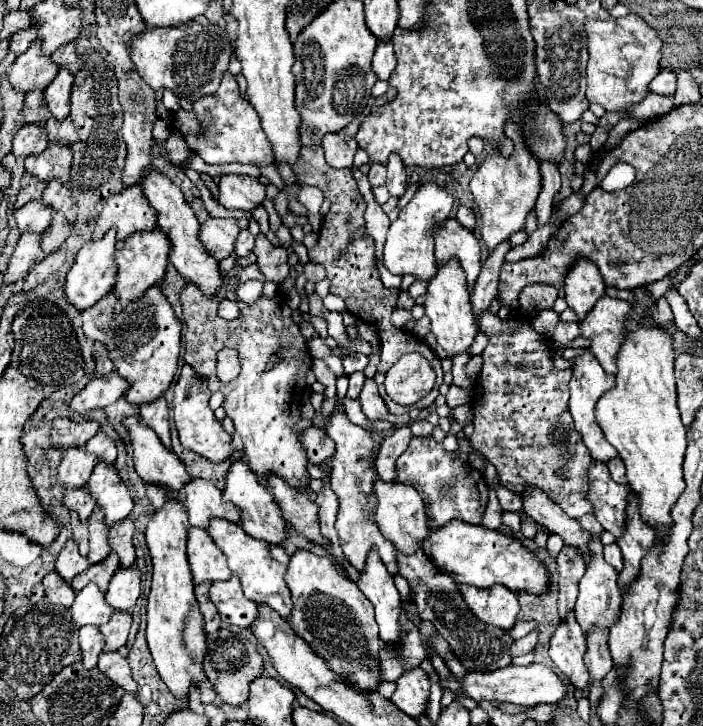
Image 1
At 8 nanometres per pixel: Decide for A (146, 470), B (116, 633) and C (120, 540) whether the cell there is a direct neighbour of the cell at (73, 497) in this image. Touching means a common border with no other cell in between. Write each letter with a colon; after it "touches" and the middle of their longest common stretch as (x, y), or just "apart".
A: apart
B: apart
C: apart

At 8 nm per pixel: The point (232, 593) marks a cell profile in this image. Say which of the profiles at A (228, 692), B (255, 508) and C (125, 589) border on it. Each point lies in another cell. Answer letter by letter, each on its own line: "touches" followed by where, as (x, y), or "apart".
A: touches (236, 626)
B: apart
C: apart

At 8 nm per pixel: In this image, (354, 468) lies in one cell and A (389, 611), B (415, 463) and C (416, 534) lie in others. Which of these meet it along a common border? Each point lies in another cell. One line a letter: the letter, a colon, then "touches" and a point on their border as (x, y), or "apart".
A: touches (380, 559)
B: apart
C: touches (375, 521)

